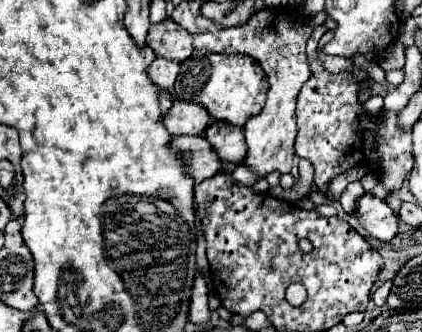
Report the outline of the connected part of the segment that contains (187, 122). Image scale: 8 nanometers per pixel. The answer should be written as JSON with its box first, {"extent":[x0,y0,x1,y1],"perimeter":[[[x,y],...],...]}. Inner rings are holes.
{"extent":[164,99,212,135],"perimeter":[[[176,99],[164,117],[164,125],[172,135],[204,135],[212,125],[212,117],[198,103]]]}

